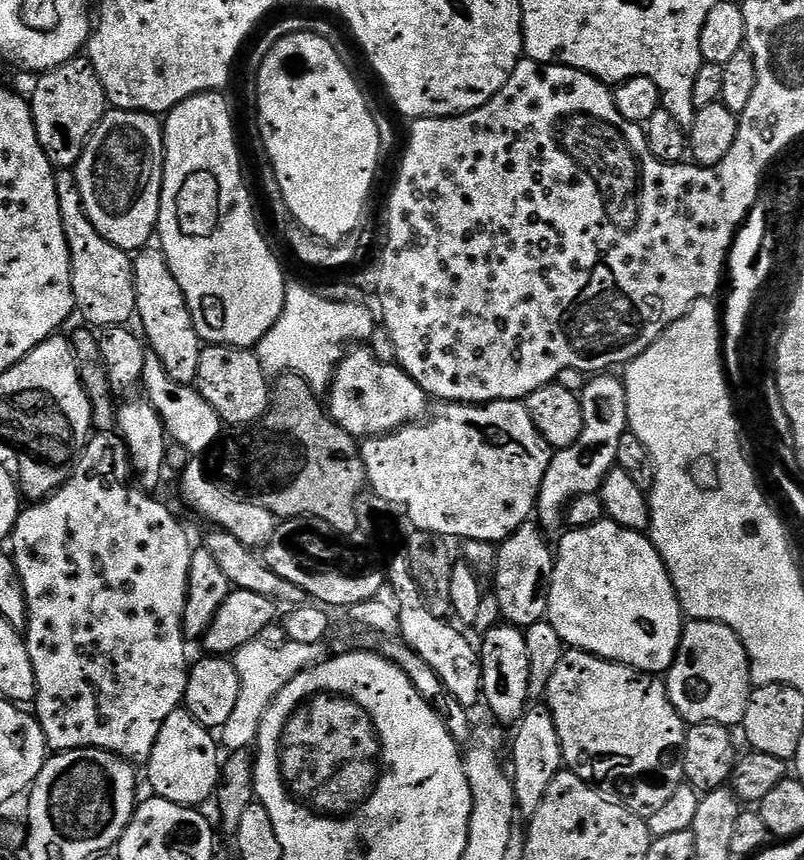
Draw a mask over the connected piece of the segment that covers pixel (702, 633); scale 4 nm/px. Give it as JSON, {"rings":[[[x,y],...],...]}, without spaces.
{"rings":[[[688,620],[684,633],[680,636],[680,645],[672,667],[666,673],[668,697],[678,714],[689,725],[722,724],[725,726],[743,725],[748,699],[752,697],[752,667],[748,664],[748,655],[734,630],[730,626],[713,620]]]}

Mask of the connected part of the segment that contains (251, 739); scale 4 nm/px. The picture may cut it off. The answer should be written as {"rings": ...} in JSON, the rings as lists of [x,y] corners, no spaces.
{"rings":[[[285,639],[282,646],[266,646],[266,642],[252,640],[236,651],[234,663],[240,679],[238,702],[234,705],[234,714],[230,714],[230,722],[226,722],[218,732],[223,747],[229,753],[243,748],[251,749],[255,745],[266,710],[272,705],[282,686],[286,686],[286,682],[290,682],[298,674],[313,668],[315,664],[325,659],[324,650],[326,650],[324,644],[307,644]]]}

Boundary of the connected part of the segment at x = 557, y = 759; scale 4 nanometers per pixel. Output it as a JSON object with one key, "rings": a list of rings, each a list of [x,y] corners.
{"rings":[[[547,706],[529,707],[519,724],[515,725],[516,737],[511,737],[512,764],[510,760],[510,775],[514,794],[516,795],[516,807],[519,815],[530,818],[542,806],[542,798],[546,798],[546,786],[554,782],[554,778],[565,767],[562,746],[558,738],[558,726],[554,726],[552,711]]]}

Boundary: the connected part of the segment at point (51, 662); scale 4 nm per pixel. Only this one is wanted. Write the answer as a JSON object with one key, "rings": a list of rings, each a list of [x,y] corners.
{"rings":[[[88,456],[81,468],[76,466],[71,469],[68,481],[58,491],[45,500],[29,503],[16,520],[16,528],[10,537],[10,555],[20,575],[28,607],[26,643],[36,679],[34,715],[46,734],[49,749],[57,753],[75,748],[101,748],[140,766],[150,758],[154,742],[158,742],[158,730],[162,730],[162,722],[166,722],[166,718],[170,718],[170,714],[178,711],[184,703],[188,685],[188,668],[184,664],[188,656],[184,649],[184,607],[188,601],[188,575],[194,544],[188,541],[188,532],[176,521],[175,514],[162,501],[155,500],[152,497],[155,495],[139,487],[131,488],[116,476],[103,476],[99,468],[99,458]]]}

